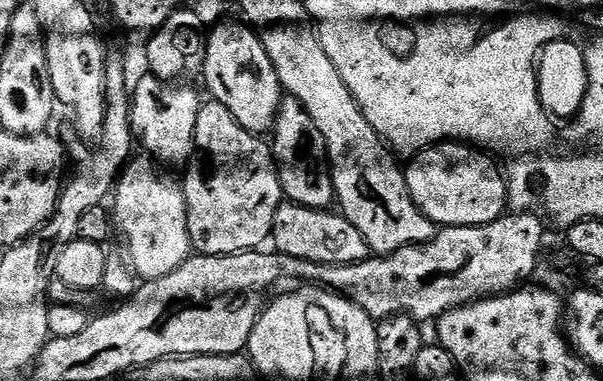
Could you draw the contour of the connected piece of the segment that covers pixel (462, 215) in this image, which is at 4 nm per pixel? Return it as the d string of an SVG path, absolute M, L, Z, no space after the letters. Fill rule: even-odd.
M464 142L434 144L416 153L408 164L404 169L407 190L418 210L434 225L479 226L495 222L506 211L505 177L498 161L484 151Z

